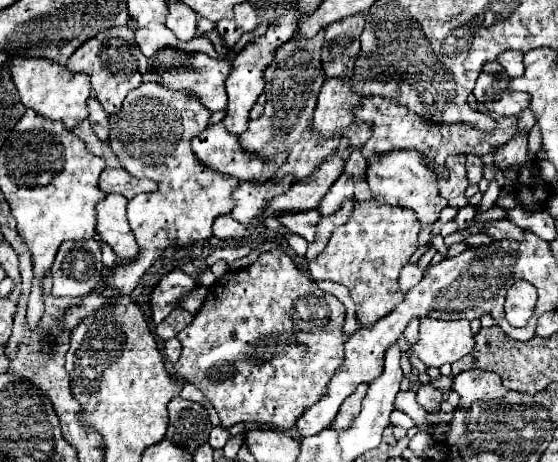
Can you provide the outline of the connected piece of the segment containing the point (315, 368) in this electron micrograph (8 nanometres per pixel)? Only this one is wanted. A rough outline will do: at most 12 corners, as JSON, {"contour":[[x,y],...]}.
{"contour":[[281,250],[221,276],[175,374],[223,426],[289,430],[345,306]]}

